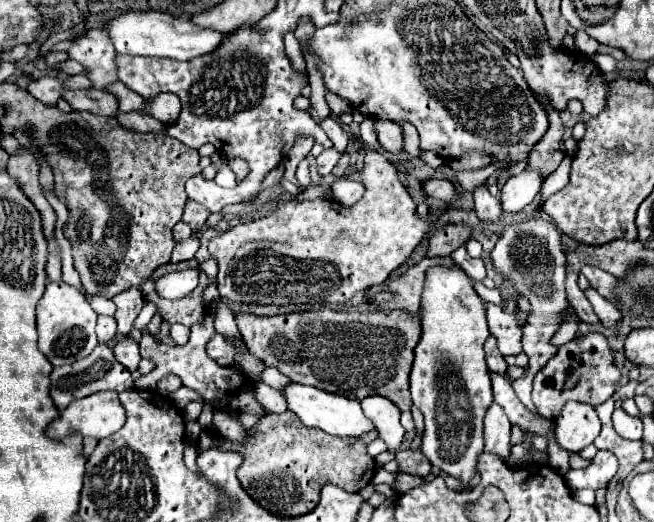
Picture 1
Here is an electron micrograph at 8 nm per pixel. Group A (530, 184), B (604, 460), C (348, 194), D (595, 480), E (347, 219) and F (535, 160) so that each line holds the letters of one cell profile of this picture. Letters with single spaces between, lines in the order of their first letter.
A
B D
C
E
F

